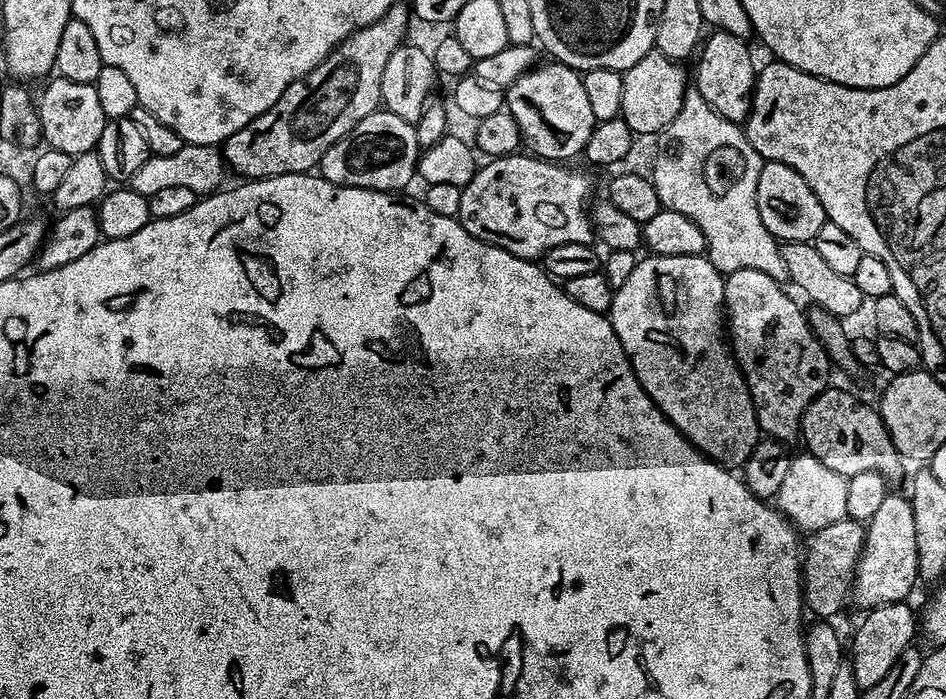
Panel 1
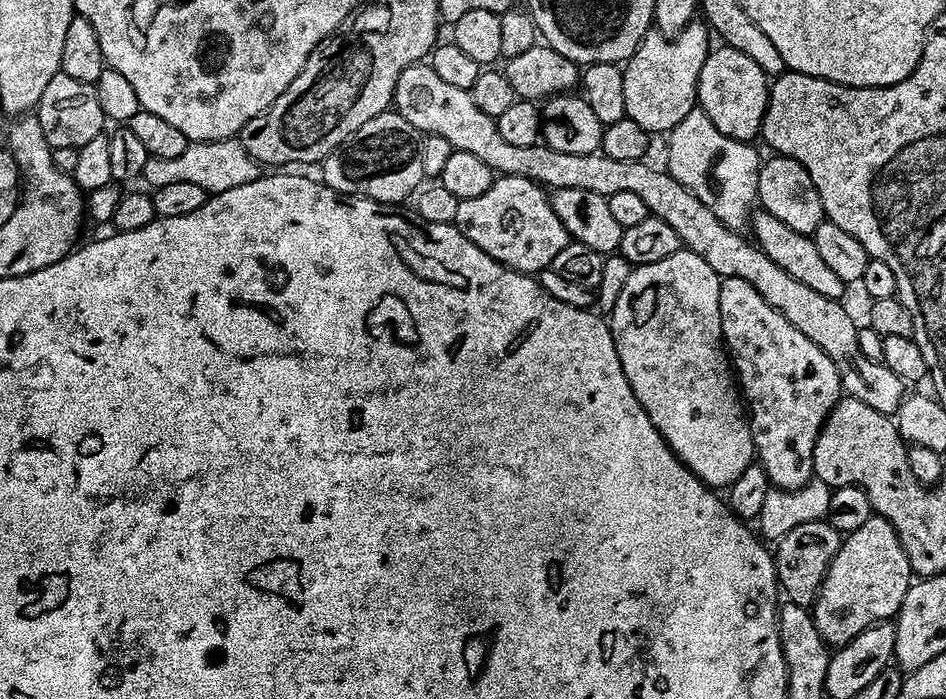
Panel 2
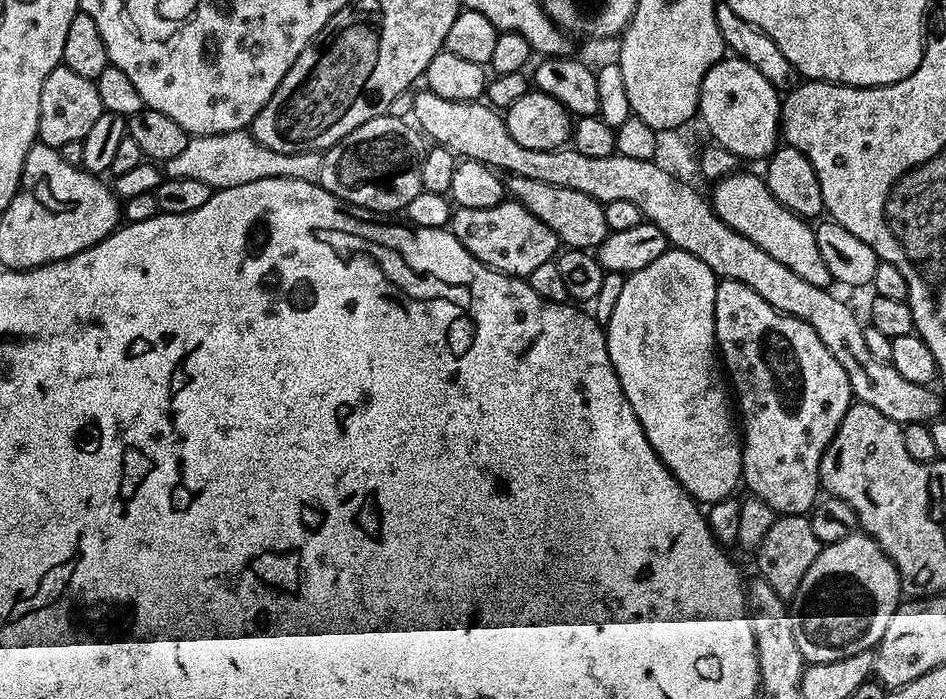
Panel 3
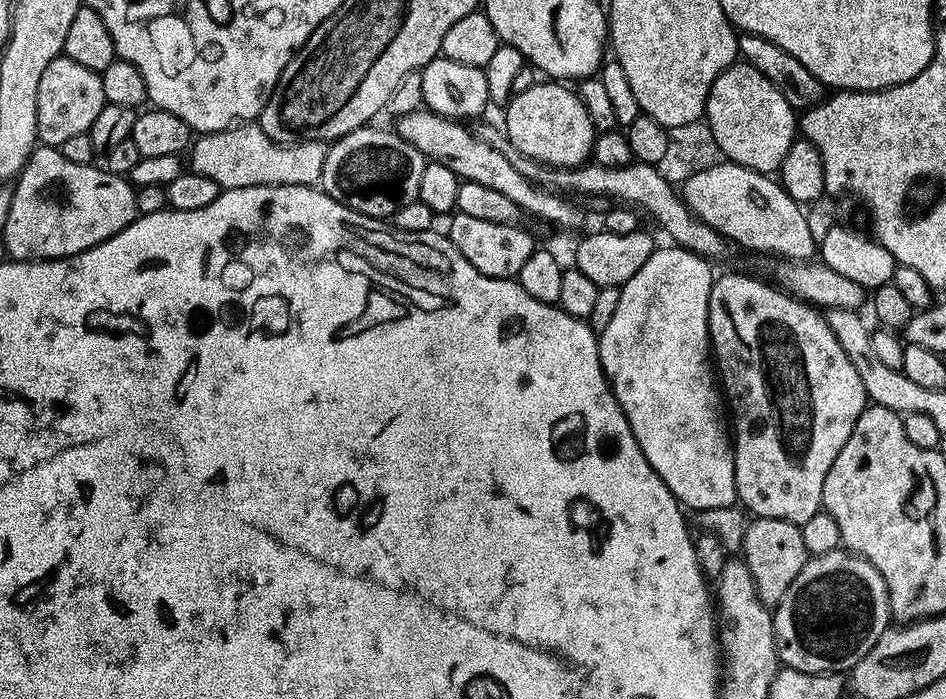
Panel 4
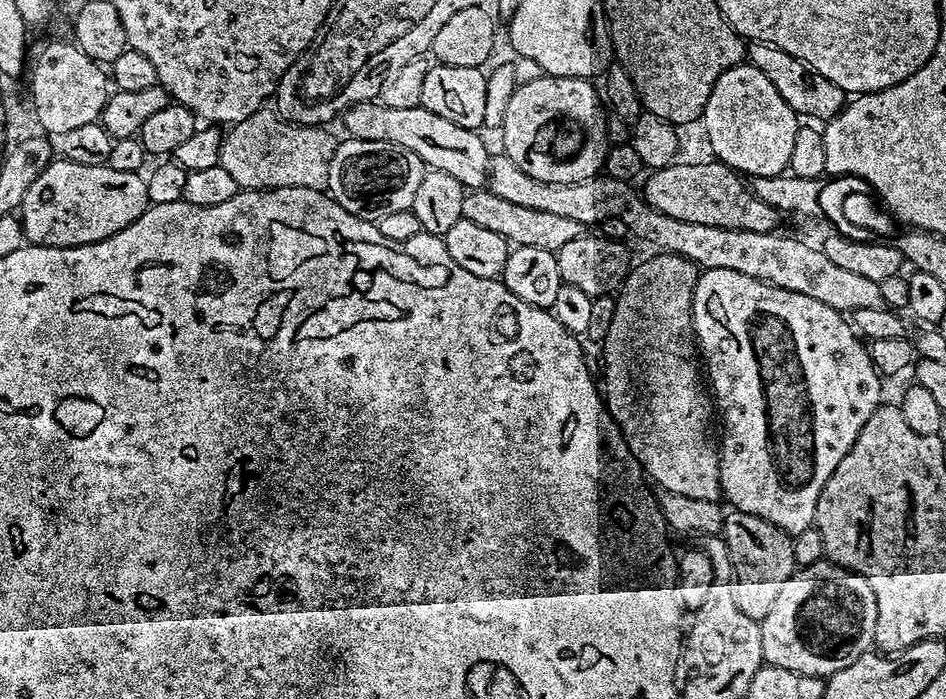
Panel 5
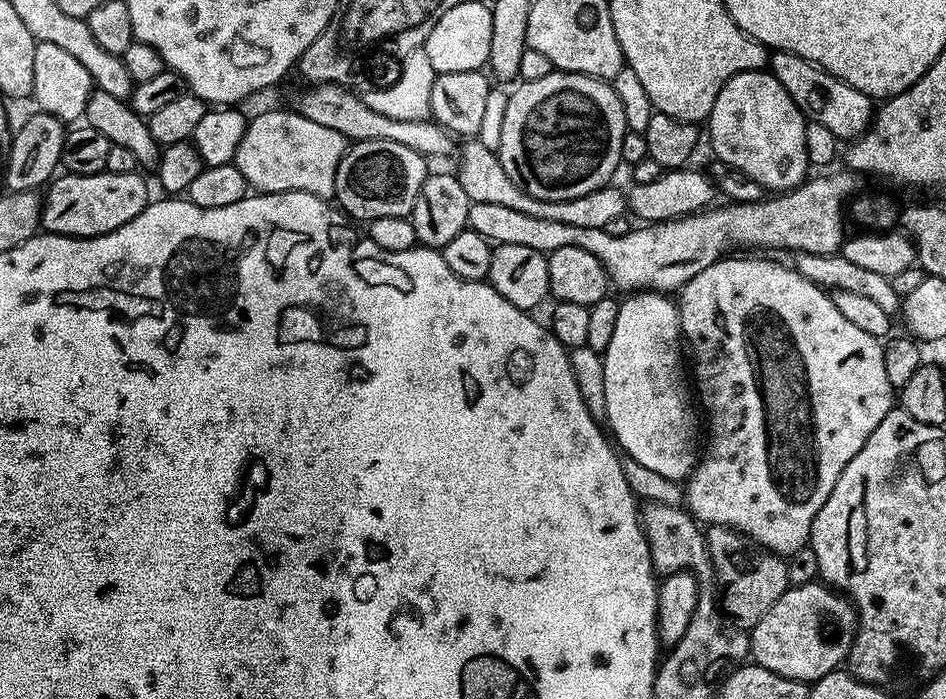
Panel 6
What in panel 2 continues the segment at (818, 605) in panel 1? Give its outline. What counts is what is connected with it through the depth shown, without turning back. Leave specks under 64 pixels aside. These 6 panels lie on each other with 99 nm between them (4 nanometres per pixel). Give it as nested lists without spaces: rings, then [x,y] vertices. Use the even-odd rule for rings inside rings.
[[[827,519],[814,522],[802,522],[802,526],[794,526],[785,536],[774,544],[776,561],[776,583],[789,601],[794,604],[811,605],[820,592],[820,584],[824,581],[826,570],[838,554],[842,543],[842,533],[830,526]]]

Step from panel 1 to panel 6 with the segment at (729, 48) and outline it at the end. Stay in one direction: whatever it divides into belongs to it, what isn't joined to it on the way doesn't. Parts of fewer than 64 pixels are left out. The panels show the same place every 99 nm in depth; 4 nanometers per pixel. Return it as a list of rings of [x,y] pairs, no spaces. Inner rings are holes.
[[[771,71],[734,74],[716,96],[706,127],[715,159],[744,172],[765,190],[783,194],[799,188],[809,175],[806,117]]]

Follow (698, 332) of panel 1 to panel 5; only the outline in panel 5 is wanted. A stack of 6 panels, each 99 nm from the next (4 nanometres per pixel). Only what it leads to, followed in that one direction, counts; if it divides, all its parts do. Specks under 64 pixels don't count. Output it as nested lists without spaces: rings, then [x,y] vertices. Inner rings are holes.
[[[652,254],[645,264],[637,268],[635,265],[629,271],[616,296],[614,322],[610,322],[608,336],[602,342],[602,395],[608,412],[628,443],[629,453],[643,471],[644,468],[648,471],[654,483],[661,484],[659,487],[663,491],[686,494],[686,498],[719,501],[722,496],[720,449],[717,437],[712,437],[714,404],[706,395],[702,383],[702,364],[698,359],[696,338],[692,334],[692,295],[696,289],[697,275],[698,269],[691,260],[685,256],[667,254]]]

